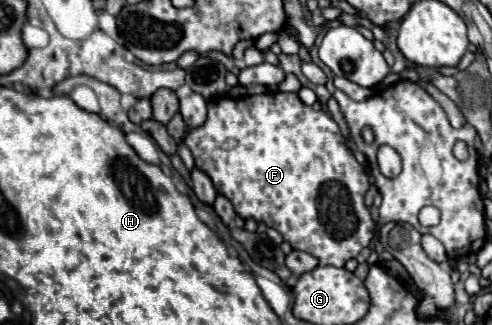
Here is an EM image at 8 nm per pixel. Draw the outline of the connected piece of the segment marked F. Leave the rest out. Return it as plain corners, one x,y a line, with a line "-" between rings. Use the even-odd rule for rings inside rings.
256,94
250,96
250,104
248,100
236,98
210,100
206,122
190,128
184,144
194,154
196,166
210,176
216,192
232,202
238,216
278,230
294,250
316,256
320,266
342,268
370,244
374,222
364,206
364,194
370,188
368,176
344,146
344,138
332,116
302,104
296,94

